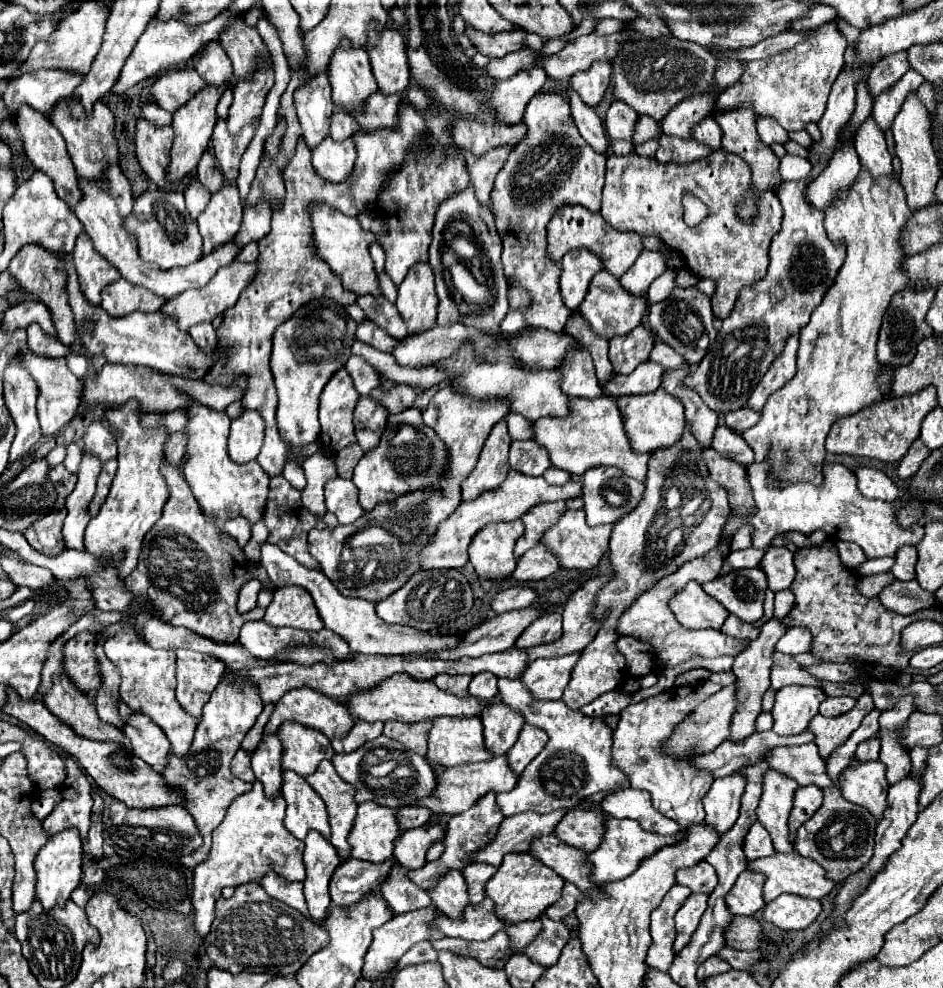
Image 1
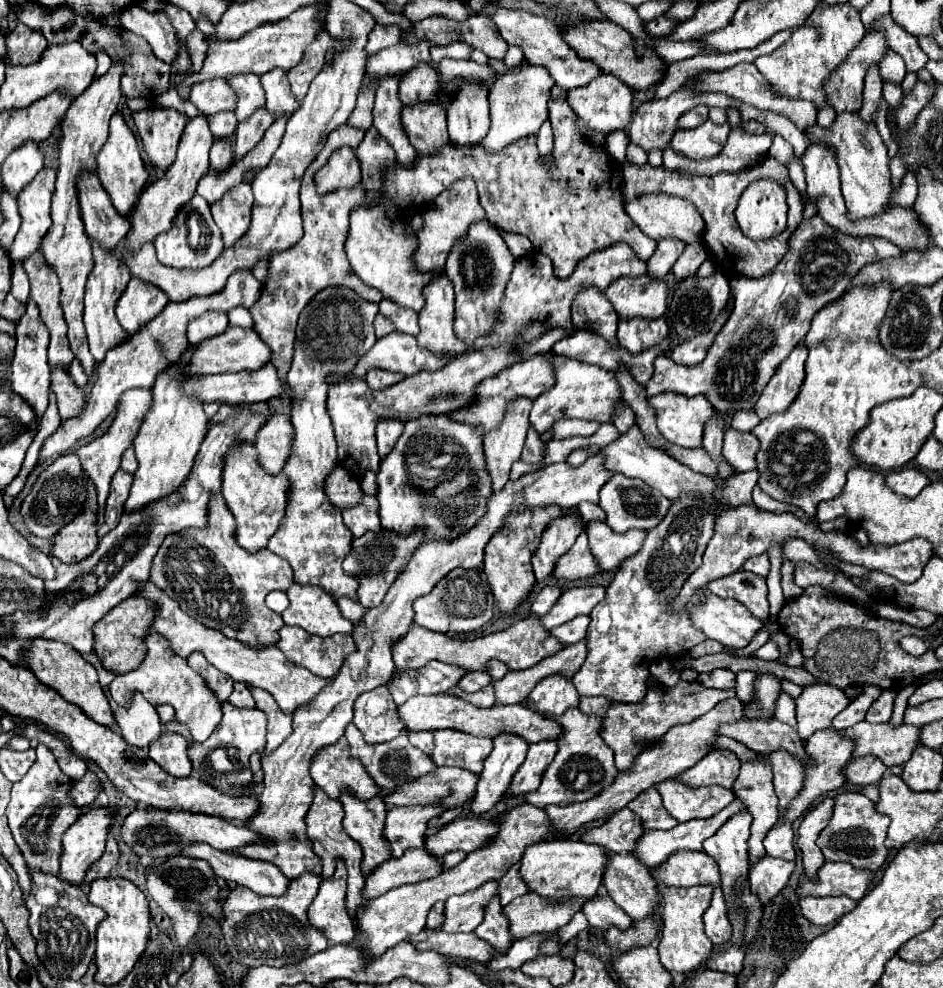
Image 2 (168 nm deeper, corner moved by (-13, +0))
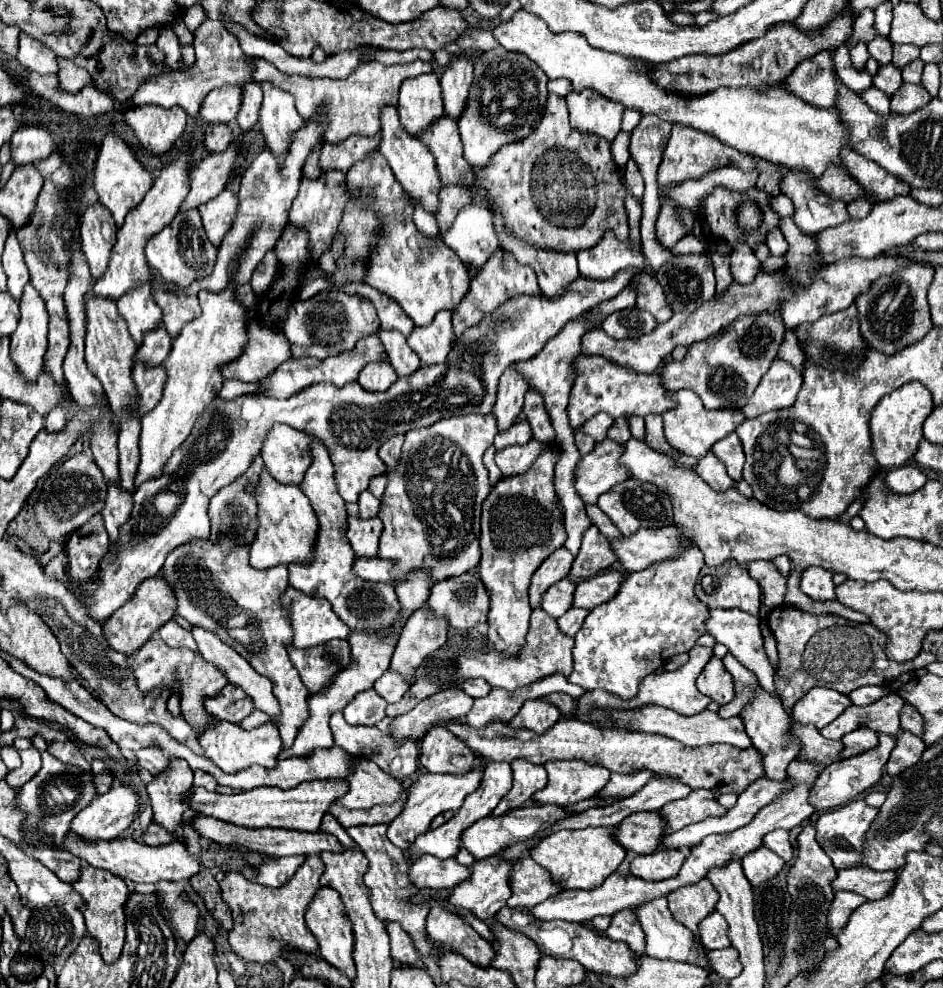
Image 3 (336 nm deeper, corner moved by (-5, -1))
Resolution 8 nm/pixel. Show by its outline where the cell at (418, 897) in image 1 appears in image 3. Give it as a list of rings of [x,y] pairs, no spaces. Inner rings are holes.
[[[433,905],[427,915],[427,933],[443,947],[451,947],[451,953],[463,955],[467,961],[479,967],[491,967],[491,943],[479,937],[461,917],[445,911],[441,905]]]

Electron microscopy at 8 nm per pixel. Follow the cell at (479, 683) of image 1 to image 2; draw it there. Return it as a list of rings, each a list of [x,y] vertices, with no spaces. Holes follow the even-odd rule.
[[[493,684],[485,686],[485,688],[479,690],[479,692],[473,692],[473,694],[467,694],[467,692],[459,690],[457,686],[451,688],[449,692],[455,694],[455,696],[459,696],[459,698],[463,698],[463,700],[467,700],[467,702],[471,702],[471,704],[475,704],[475,706],[481,706],[481,708],[489,708],[489,706],[495,704],[495,690],[493,690]]]

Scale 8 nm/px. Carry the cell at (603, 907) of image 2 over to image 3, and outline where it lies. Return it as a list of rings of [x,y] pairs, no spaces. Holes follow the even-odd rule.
[[[631,909],[619,911],[613,915],[609,929],[605,931],[609,939],[623,941],[635,955],[645,955],[645,935],[639,927],[639,921],[635,919],[635,913]]]

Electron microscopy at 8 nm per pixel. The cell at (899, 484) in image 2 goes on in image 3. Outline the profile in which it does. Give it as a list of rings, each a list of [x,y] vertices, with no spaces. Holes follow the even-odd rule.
[[[909,463],[909,465],[903,465],[903,467],[891,469],[887,473],[885,481],[887,481],[887,487],[893,493],[915,493],[925,485],[927,477],[917,465]]]

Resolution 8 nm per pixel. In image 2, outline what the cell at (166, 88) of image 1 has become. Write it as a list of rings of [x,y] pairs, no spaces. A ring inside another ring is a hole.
[[[213,78],[211,82],[199,82],[199,86],[191,86],[189,100],[207,116],[221,110],[235,110],[235,94],[223,78]]]

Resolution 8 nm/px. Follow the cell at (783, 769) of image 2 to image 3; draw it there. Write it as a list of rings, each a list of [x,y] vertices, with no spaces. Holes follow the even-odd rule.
[[[755,687],[753,691],[753,699],[751,703],[747,703],[739,715],[745,723],[745,731],[751,737],[753,745],[759,749],[759,753],[763,755],[763,767],[765,767],[765,775],[769,779],[785,779],[787,777],[787,765],[797,757],[799,753],[799,743],[789,735],[791,731],[791,723],[793,719],[787,715],[787,711],[783,709],[781,701],[775,695],[767,695],[767,691],[763,691],[763,687]]]

